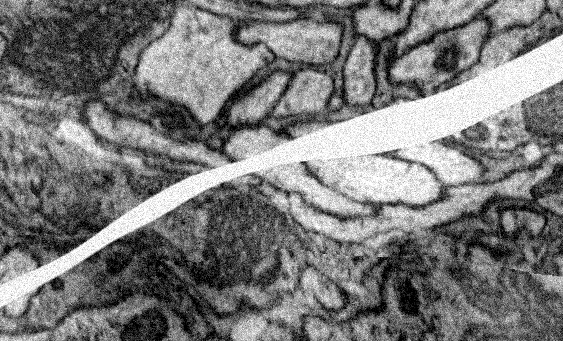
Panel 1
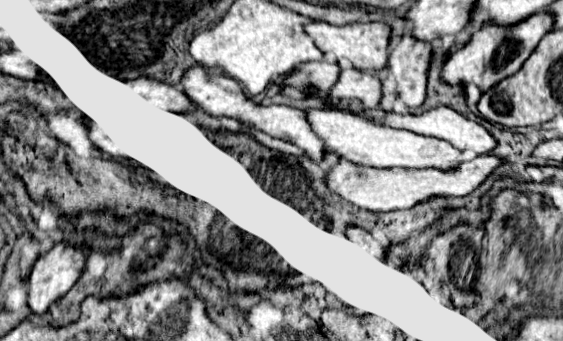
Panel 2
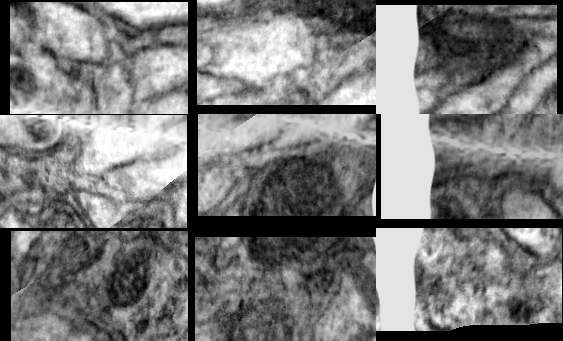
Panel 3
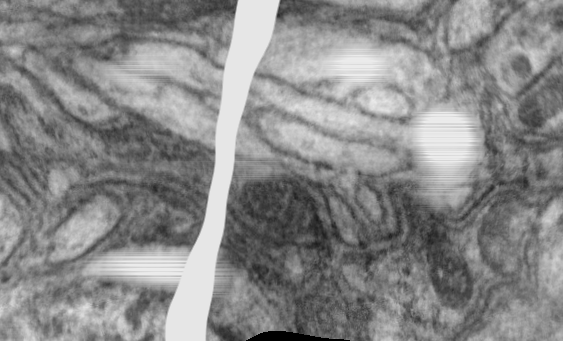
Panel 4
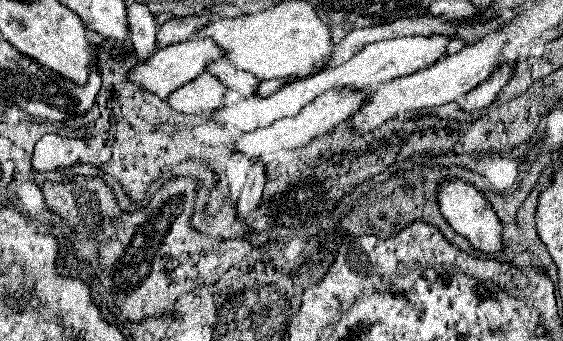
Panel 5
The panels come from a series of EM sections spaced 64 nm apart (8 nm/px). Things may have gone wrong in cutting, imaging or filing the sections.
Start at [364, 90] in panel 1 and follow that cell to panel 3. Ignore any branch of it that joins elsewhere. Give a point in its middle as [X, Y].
[115, 92]

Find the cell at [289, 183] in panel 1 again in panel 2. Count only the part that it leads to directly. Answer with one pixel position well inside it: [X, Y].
[219, 95]

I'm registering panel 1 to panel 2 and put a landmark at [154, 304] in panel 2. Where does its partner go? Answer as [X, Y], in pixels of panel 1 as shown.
[136, 302]

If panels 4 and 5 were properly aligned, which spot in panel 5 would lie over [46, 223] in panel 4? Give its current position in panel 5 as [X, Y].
[518, 220]

